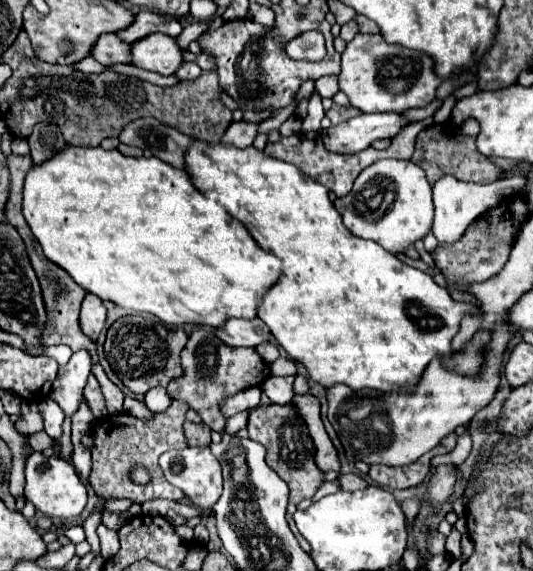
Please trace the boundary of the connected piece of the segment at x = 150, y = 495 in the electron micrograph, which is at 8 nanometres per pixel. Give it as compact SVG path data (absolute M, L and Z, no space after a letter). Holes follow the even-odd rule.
M172 401L170 409L166 413L154 415L152 421L142 421L142 419L136 419L128 413L108 415L108 417L96 419L94 427L92 427L92 435L96 439L96 445L92 449L92 473L90 473L90 485L96 491L96 495L100 495L102 499L112 499L112 497L122 499L122 497L126 497L134 503L144 503L144 501L152 501L152 499L182 501L184 493L164 479L162 469L158 465L158 457L162 453L170 451L170 449L188 447L184 431L182 431L186 411L188 411L186 403ZM136 463L148 467L148 471L152 475L150 485L134 485L132 483L130 469Z

